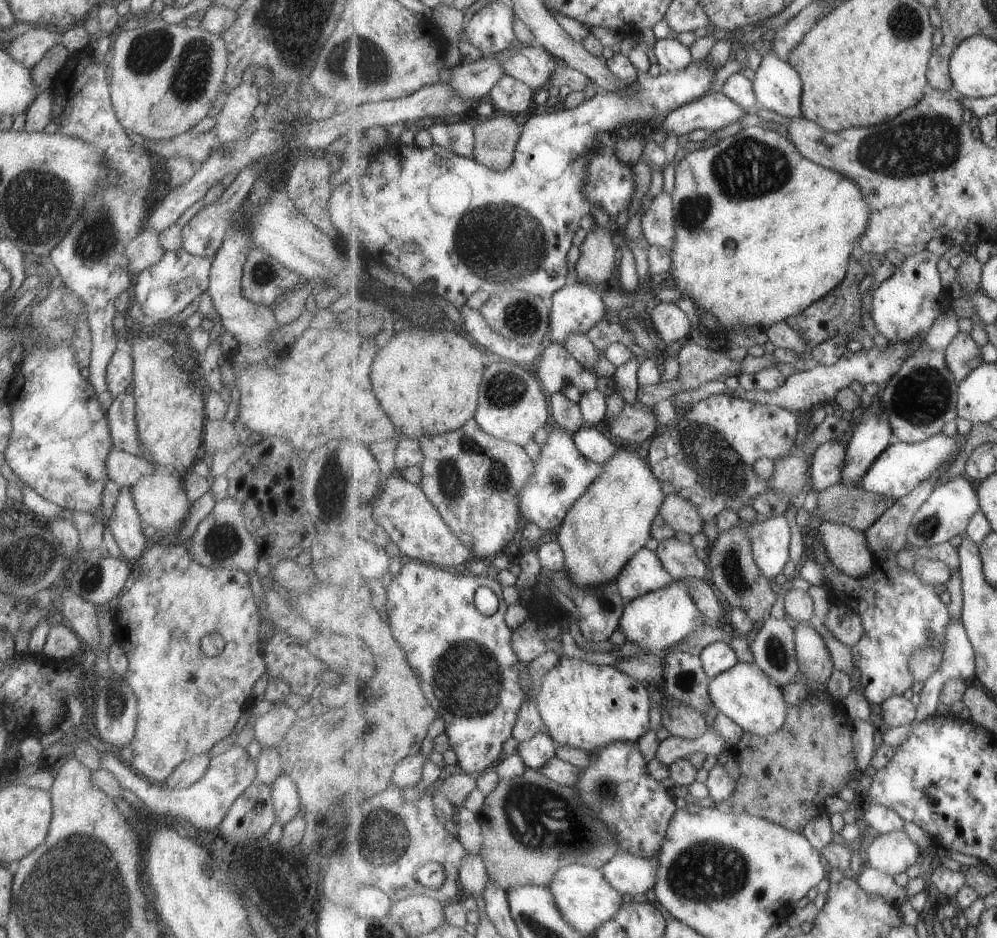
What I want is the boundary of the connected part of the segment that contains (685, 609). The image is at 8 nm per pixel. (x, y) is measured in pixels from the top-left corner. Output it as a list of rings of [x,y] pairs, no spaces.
[[[675,579],[670,586],[632,601],[626,608],[621,628],[631,642],[638,643],[647,654],[658,656],[666,655],[672,646],[694,634],[704,624],[705,615],[690,592],[690,584],[685,579]]]

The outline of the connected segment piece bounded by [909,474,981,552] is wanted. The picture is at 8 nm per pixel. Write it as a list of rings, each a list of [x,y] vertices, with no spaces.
[[[962,474],[946,484],[938,484],[933,496],[922,506],[922,510],[916,514],[916,520],[910,528],[909,540],[916,548],[925,552],[934,545],[949,542],[955,536],[964,536],[972,518],[981,510],[979,490],[976,491],[972,479]]]

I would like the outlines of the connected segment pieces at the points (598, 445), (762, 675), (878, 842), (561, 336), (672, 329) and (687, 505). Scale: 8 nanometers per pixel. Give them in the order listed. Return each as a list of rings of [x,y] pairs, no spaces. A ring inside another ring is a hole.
[[[584,426],[573,438],[582,454],[600,465],[608,464],[612,456],[618,454],[618,446],[614,444],[614,440],[610,440],[596,426]]]
[[[740,662],[729,672],[714,678],[710,696],[718,711],[738,722],[747,732],[771,736],[786,725],[790,706],[783,688],[755,662]]]
[[[904,830],[888,835],[876,835],[876,840],[870,845],[865,856],[864,859],[874,869],[898,877],[910,870],[920,860],[920,856],[926,855]]]
[[[583,281],[566,286],[552,300],[551,333],[557,344],[566,344],[572,334],[588,334],[611,315],[604,291]]]
[[[663,302],[652,309],[651,318],[666,344],[688,338],[692,333],[692,320],[678,304]]]
[[[677,492],[666,498],[661,515],[677,532],[689,533],[691,536],[704,532],[705,522],[697,504]]]

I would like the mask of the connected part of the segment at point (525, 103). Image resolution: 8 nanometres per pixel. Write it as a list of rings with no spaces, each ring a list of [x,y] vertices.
[[[505,76],[492,90],[490,99],[496,104],[500,113],[505,112],[517,116],[530,108],[536,93],[526,82],[516,80],[514,76]]]

